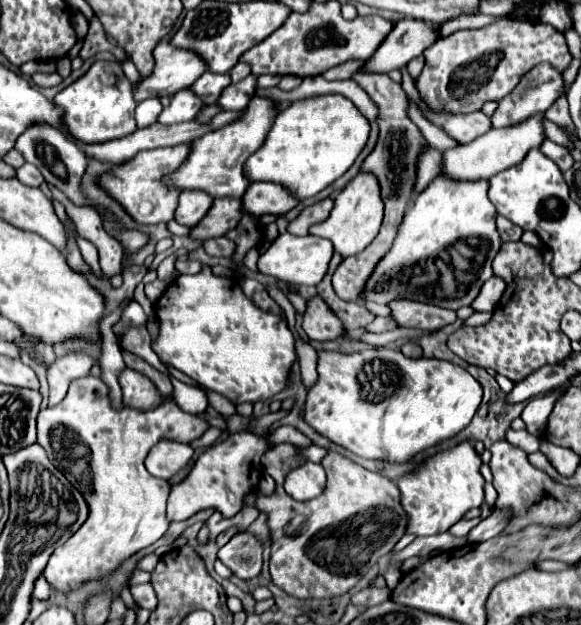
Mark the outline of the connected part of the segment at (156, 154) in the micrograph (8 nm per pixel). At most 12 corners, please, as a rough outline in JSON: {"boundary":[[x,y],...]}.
{"boundary":[[188,145],[140,151],[98,187],[140,225],[168,223],[178,191],[162,177]]}

